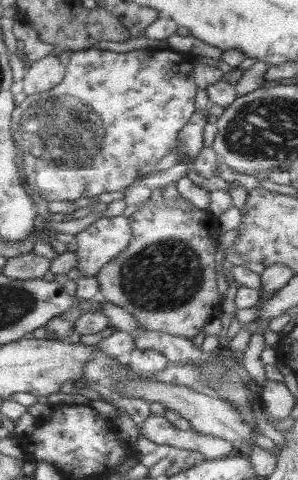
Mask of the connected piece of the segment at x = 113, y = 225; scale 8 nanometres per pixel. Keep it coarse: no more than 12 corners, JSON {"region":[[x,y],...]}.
{"region":[[100,217],[75,234],[76,267],[96,277],[128,248],[128,217]]}

